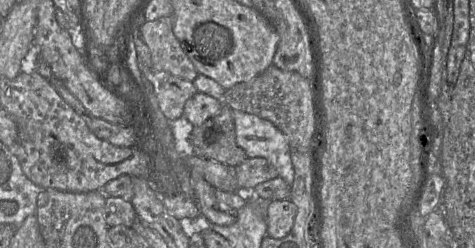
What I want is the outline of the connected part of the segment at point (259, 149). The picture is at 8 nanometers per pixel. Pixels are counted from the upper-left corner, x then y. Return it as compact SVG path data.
M234 110L236 143L242 148L247 158L265 158L288 185L294 181L294 168L291 160L291 147L287 137L270 121L256 115Z

